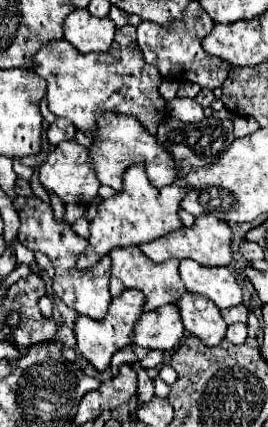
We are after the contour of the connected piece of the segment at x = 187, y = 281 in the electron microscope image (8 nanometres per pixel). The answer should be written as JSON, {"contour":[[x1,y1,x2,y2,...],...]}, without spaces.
{"contour":[[183,259,181,281,187,291,209,297,221,311,241,303,241,287,229,267,205,267,193,259]]}

